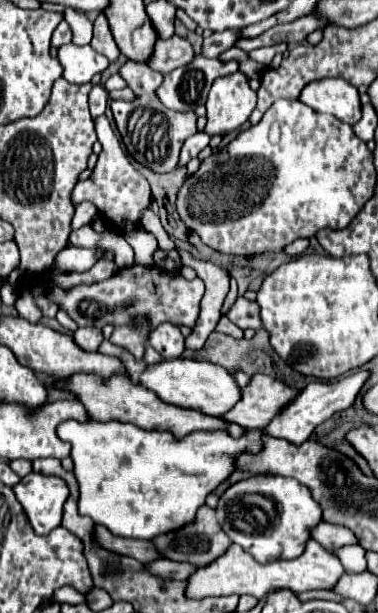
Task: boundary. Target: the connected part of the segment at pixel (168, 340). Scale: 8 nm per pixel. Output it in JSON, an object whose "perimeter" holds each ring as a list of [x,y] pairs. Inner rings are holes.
{"perimeter":[[[163,323],[149,335],[149,345],[163,359],[175,359],[175,357],[181,357],[181,353],[185,351],[185,337],[175,325]]]}

